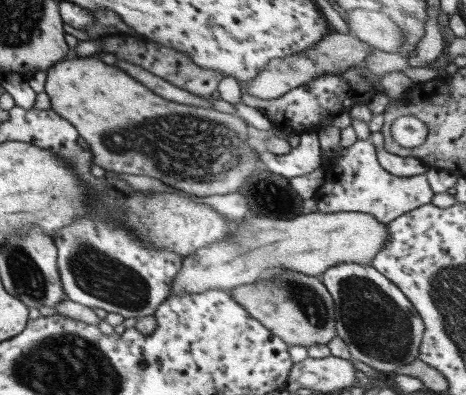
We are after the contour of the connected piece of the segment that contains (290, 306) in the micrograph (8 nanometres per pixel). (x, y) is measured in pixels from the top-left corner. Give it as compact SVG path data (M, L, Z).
M278 267L278 273L237 287L229 292L250 316L259 320L266 328L288 346L328 345L337 336L335 304L331 294L317 277L288 271Z

